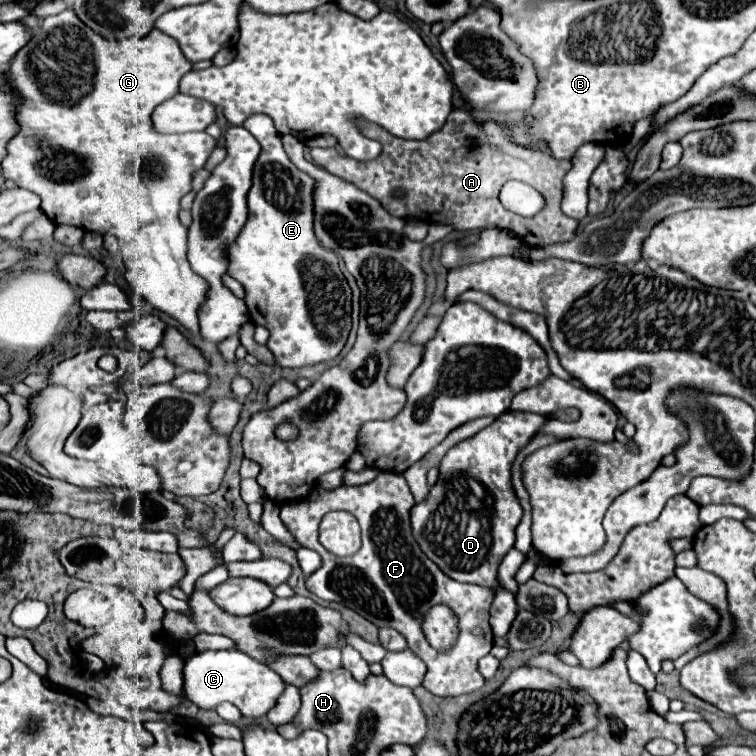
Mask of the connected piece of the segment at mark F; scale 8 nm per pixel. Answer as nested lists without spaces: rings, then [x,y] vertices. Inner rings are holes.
[[[380,472],[372,482],[362,484],[362,486],[338,486],[334,490],[324,490],[322,486],[316,486],[310,490],[310,494],[306,498],[300,500],[290,500],[290,502],[282,502],[280,504],[280,520],[284,522],[284,526],[288,528],[288,532],[296,538],[298,544],[314,550],[320,554],[322,558],[322,566],[306,576],[306,588],[316,594],[318,598],[326,600],[326,602],[340,602],[348,608],[352,608],[354,612],[358,612],[360,616],[368,618],[372,624],[376,624],[378,628],[394,628],[398,630],[406,642],[408,648],[424,660],[426,664],[426,676],[422,686],[432,692],[434,696],[446,698],[446,696],[460,696],[460,694],[470,694],[474,690],[480,690],[484,686],[484,678],[478,672],[478,660],[482,656],[486,656],[492,648],[492,630],[488,624],[488,612],[492,606],[492,598],[494,598],[494,590],[492,588],[484,588],[480,584],[470,584],[470,582],[456,582],[452,578],[448,578],[430,558],[422,558],[422,550],[418,548],[416,540],[412,538],[410,532],[410,520],[408,520],[408,512],[414,504],[414,496],[404,480],[402,474],[396,472]],[[330,510],[346,510],[352,516],[356,516],[360,528],[362,528],[362,548],[346,558],[338,558],[334,554],[330,554],[328,550],[324,550],[324,546],[318,542],[318,524],[322,520],[322,516]],[[438,604],[446,604],[458,618],[458,638],[454,642],[454,646],[450,650],[436,650],[434,646],[428,644],[424,632],[422,632],[422,622],[424,622],[424,614]]]

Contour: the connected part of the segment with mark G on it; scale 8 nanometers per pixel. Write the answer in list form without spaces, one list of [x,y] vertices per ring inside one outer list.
[[[66,8],[64,12],[56,14],[56,16],[48,16],[42,20],[40,28],[32,34],[32,38],[28,40],[28,44],[24,48],[20,48],[16,52],[16,56],[10,60],[8,68],[4,70],[4,74],[8,76],[8,82],[12,88],[16,88],[16,92],[20,94],[20,102],[16,106],[16,122],[18,122],[18,134],[6,144],[6,158],[2,160],[2,176],[8,180],[14,180],[20,188],[32,190],[42,198],[42,210],[48,214],[48,218],[54,224],[68,224],[68,226],[76,226],[82,228],[86,232],[96,232],[104,236],[112,234],[120,240],[120,252],[126,264],[126,280],[128,284],[142,296],[144,302],[148,302],[152,308],[172,316],[176,322],[180,322],[190,334],[200,336],[200,326],[198,326],[198,308],[202,306],[202,302],[206,300],[206,294],[210,290],[210,284],[196,276],[186,260],[186,236],[188,230],[180,224],[178,220],[178,202],[180,198],[190,192],[190,180],[192,180],[192,172],[200,170],[204,166],[204,162],[208,160],[208,154],[214,150],[216,140],[212,136],[208,136],[206,132],[192,132],[192,134],[182,134],[182,136],[164,136],[164,134],[156,134],[150,122],[150,114],[156,108],[156,104],[162,104],[166,98],[166,94],[178,94],[178,84],[180,78],[192,68],[192,64],[188,60],[184,60],[184,54],[180,52],[180,46],[176,44],[174,38],[166,36],[164,32],[160,32],[158,28],[152,28],[144,38],[140,36],[132,36],[132,38],[122,38],[122,40],[106,40],[100,34],[96,34],[92,28],[88,28],[84,22],[80,22],[80,18],[76,16],[76,12],[72,8]]]

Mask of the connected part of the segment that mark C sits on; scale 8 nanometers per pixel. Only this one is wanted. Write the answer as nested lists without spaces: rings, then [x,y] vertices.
[[[204,650],[184,658],[184,694],[190,702],[200,708],[216,708],[222,702],[238,706],[242,716],[258,718],[264,716],[278,700],[284,690],[284,680],[270,670],[266,664],[250,658],[248,654],[232,650]]]

